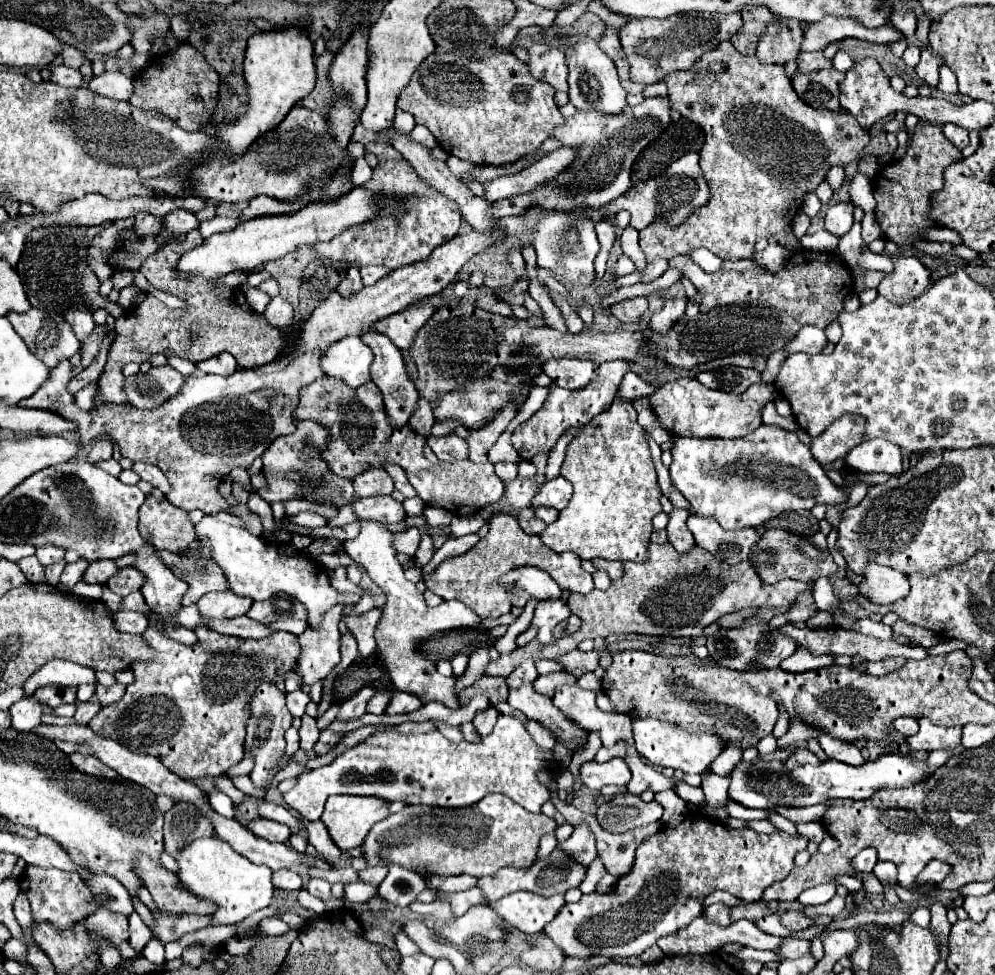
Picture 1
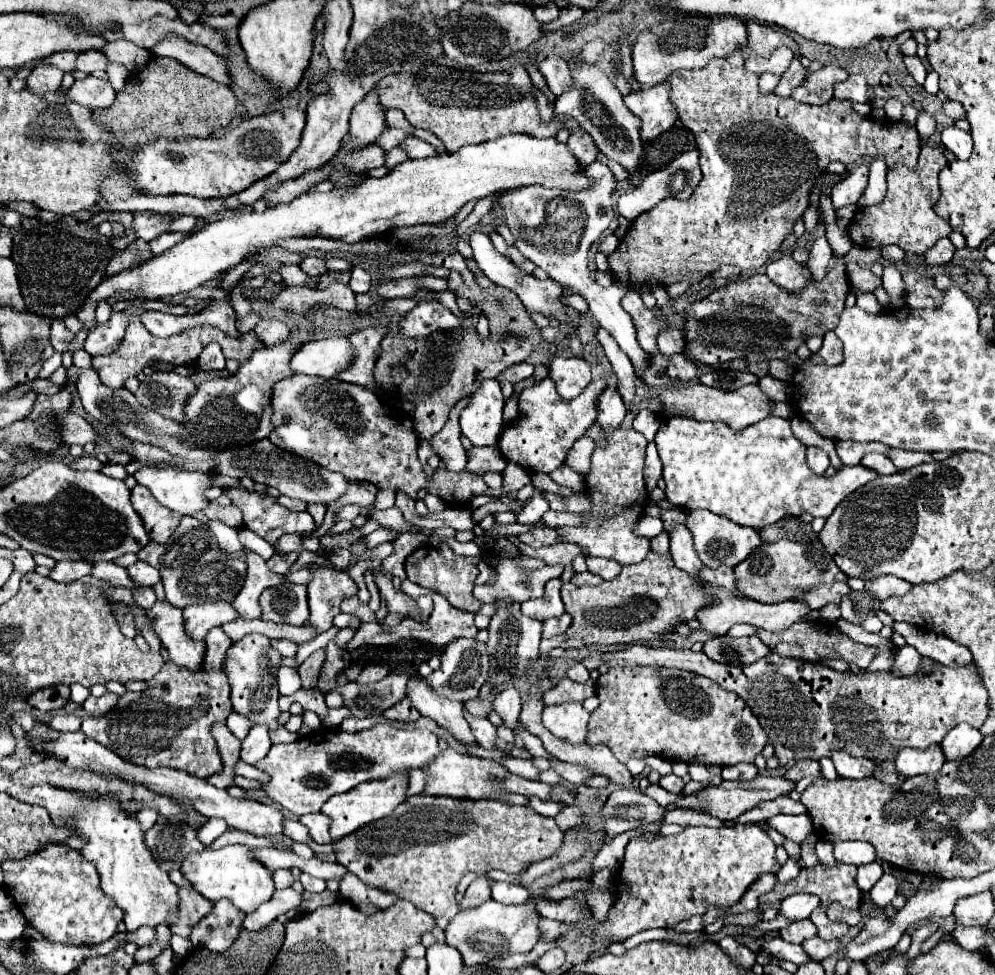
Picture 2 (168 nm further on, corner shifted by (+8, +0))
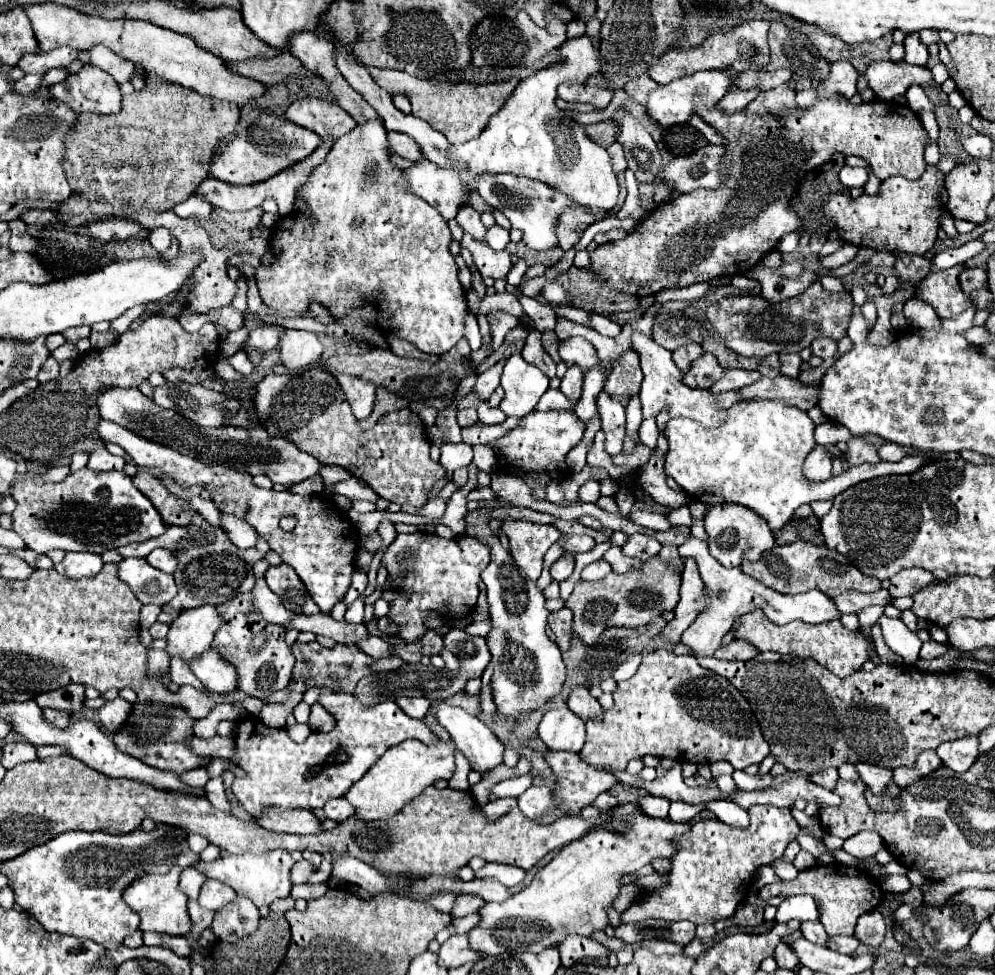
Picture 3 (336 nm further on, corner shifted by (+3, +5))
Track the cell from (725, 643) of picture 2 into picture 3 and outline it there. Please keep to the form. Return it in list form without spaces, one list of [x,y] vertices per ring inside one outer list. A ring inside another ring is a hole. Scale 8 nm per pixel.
[[[735,639],[725,647],[719,647],[715,651],[713,657],[717,659],[725,659],[725,661],[749,661],[757,655],[759,651],[755,647],[749,647],[749,643],[745,643],[743,639]]]

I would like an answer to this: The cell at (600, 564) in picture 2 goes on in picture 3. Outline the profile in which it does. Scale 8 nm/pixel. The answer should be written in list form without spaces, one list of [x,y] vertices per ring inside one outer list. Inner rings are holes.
[[[611,547],[603,559],[613,567],[615,573],[627,573],[627,571],[635,571],[635,569],[641,569],[643,567],[643,561],[641,559],[635,559],[635,557],[627,557],[621,547]]]

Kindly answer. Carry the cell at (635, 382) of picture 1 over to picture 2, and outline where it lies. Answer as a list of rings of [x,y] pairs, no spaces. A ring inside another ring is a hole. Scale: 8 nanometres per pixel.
[[[610,386],[606,388],[604,396],[600,398],[600,408],[598,408],[598,422],[602,428],[616,428],[622,424],[626,416],[626,406],[624,406],[624,400],[618,392],[616,386]]]

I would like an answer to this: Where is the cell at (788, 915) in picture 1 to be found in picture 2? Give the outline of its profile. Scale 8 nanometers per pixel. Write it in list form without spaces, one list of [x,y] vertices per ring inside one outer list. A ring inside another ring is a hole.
[[[806,918],[806,920],[798,920],[798,922],[792,922],[790,926],[782,928],[782,930],[780,930],[780,936],[782,936],[786,942],[800,944],[802,940],[816,936],[816,926],[814,926],[812,920],[808,920],[808,918]]]

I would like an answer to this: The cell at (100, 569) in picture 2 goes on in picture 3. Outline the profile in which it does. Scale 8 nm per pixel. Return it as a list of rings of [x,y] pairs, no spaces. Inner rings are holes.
[[[123,559],[119,563],[119,577],[143,605],[165,605],[177,595],[173,575],[151,567],[145,559]]]

